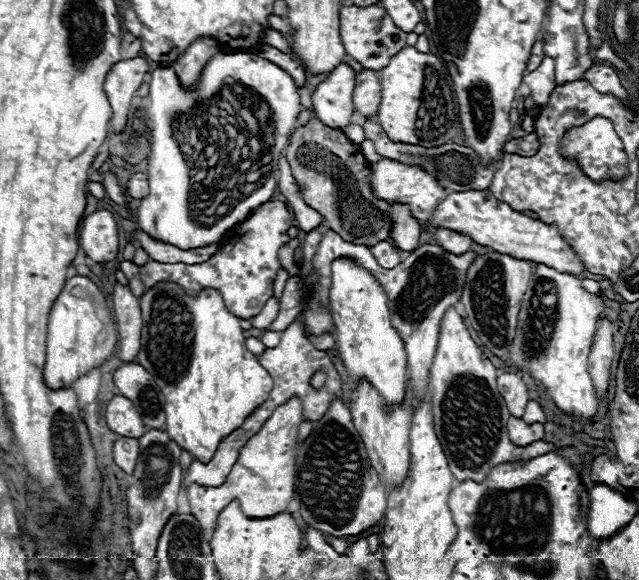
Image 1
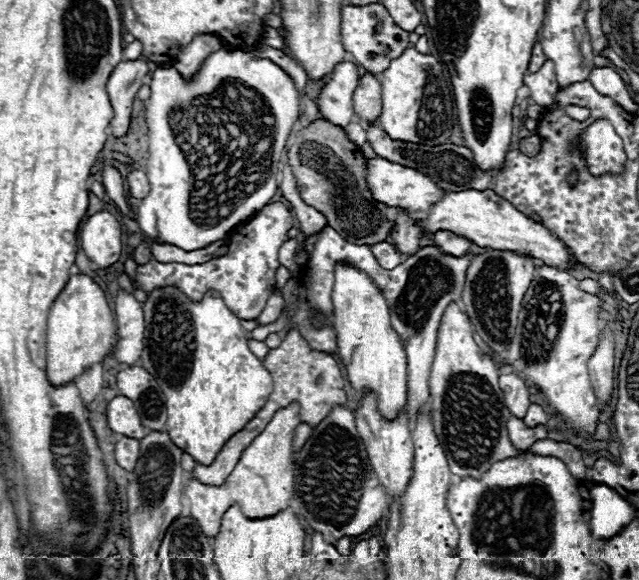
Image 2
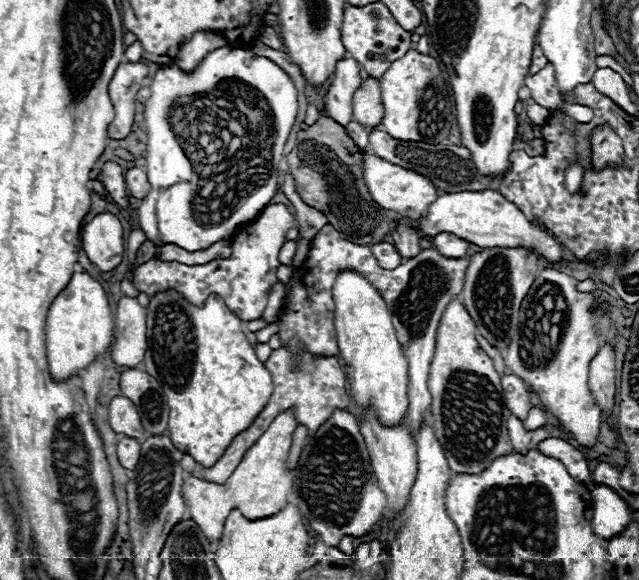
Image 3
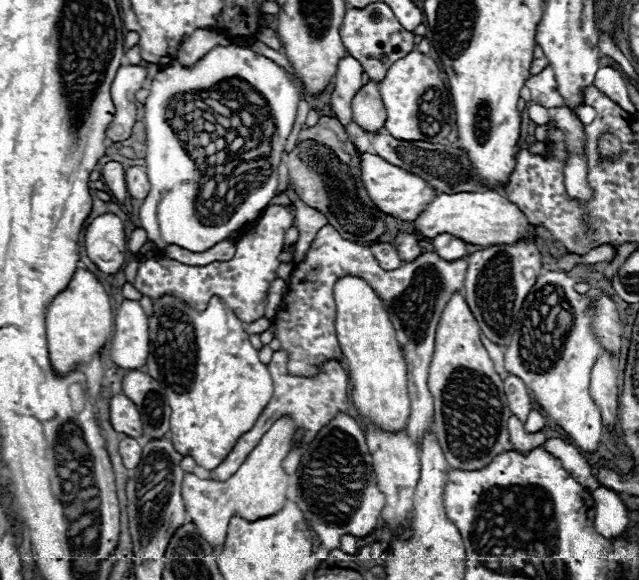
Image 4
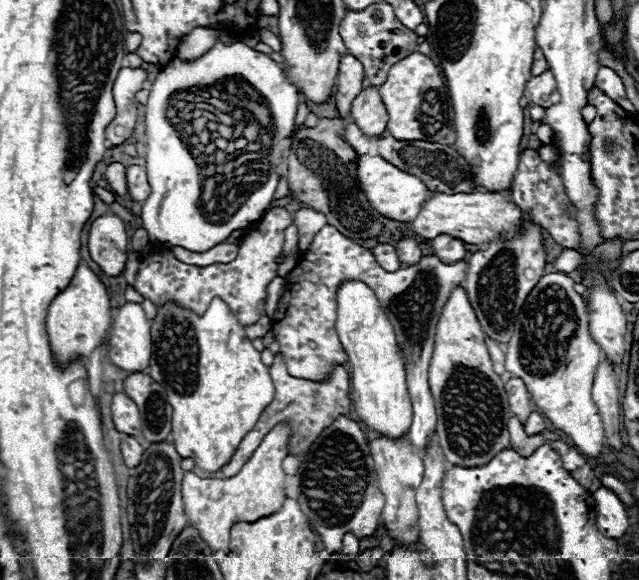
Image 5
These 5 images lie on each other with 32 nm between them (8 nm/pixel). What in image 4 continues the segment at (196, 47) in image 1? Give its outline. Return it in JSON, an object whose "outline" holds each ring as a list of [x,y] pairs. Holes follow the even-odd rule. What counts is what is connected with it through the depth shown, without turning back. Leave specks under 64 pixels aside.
{"outline":[[[196,30],[194,34],[190,34],[182,44],[180,44],[180,50],[178,50],[178,56],[176,60],[190,68],[194,66],[204,54],[208,54],[212,48],[216,46],[226,46],[230,42],[224,42],[224,34],[218,34],[216,30]]]}

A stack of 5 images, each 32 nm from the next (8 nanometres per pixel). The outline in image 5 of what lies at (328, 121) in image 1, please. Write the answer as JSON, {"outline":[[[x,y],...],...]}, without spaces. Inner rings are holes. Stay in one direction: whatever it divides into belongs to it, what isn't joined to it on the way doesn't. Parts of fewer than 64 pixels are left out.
{"outline":[[[346,54],[340,58],[340,66],[338,66],[338,74],[336,74],[336,92],[332,96],[336,110],[340,114],[340,118],[344,120],[344,124],[348,124],[346,120],[350,118],[350,104],[356,98],[356,94],[360,94],[362,90],[362,80],[364,80],[364,70],[362,70],[362,62],[358,58],[354,58],[352,54]]]}

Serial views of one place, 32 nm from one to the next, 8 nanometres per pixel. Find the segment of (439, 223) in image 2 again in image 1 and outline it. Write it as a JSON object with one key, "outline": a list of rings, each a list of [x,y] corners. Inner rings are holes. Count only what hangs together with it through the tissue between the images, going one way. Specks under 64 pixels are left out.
{"outline":[[[468,190],[468,192],[452,192],[440,206],[434,210],[434,216],[426,222],[430,228],[450,228],[456,232],[468,234],[474,242],[482,246],[490,246],[496,252],[510,254],[520,260],[530,260],[536,264],[546,264],[562,274],[580,276],[586,266],[576,254],[576,250],[560,236],[556,224],[544,224],[542,220],[534,220],[512,210],[508,204],[494,198],[490,190]]]}

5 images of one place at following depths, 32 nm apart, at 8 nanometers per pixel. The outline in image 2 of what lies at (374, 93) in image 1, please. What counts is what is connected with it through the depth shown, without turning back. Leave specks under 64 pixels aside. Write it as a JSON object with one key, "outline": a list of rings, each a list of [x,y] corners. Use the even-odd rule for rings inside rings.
{"outline":[[[366,72],[364,76],[360,76],[358,86],[354,90],[354,112],[364,122],[374,122],[380,116],[380,110],[380,82],[374,74]]]}

